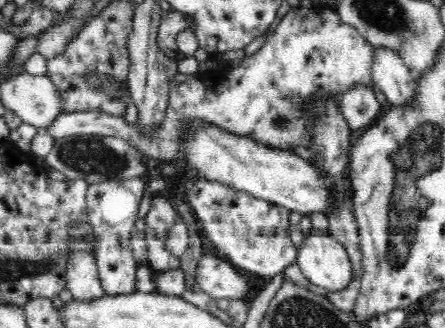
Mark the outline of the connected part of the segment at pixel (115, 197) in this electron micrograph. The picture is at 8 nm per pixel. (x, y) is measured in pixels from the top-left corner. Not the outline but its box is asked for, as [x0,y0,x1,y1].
[87,178,146,295]

